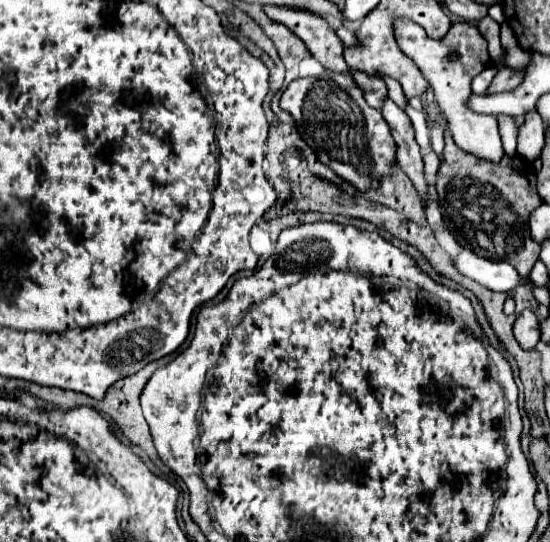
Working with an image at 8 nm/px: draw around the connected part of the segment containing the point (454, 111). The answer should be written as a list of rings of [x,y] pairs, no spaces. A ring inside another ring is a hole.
[[[398,17],[394,21],[394,35],[398,41],[398,47],[420,67],[422,75],[426,77],[428,85],[434,91],[436,103],[440,105],[442,113],[448,117],[448,129],[456,141],[456,145],[472,155],[478,155],[488,161],[500,161],[504,155],[500,133],[498,133],[498,121],[494,115],[480,115],[468,109],[468,101],[472,95],[470,83],[472,79],[490,65],[490,57],[486,51],[486,39],[478,31],[474,23],[454,23],[452,29],[444,39],[432,39],[426,35],[424,27],[416,25],[414,21]],[[450,55],[456,55],[456,59],[450,59]]]

